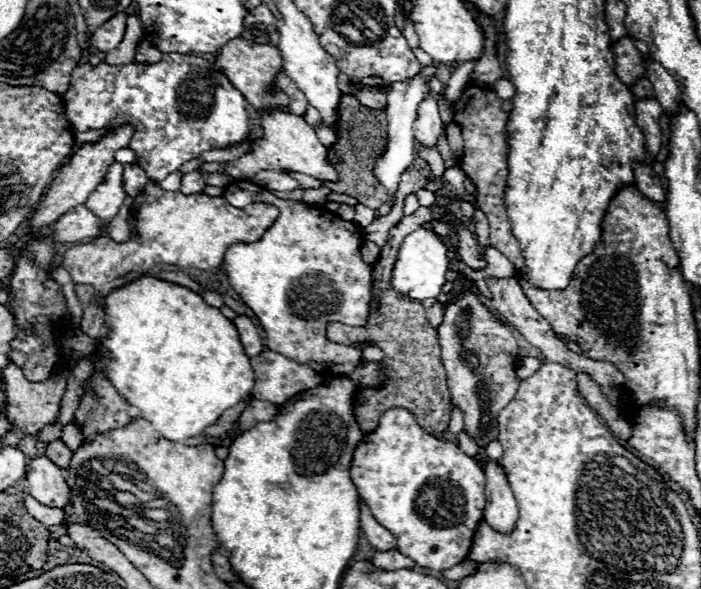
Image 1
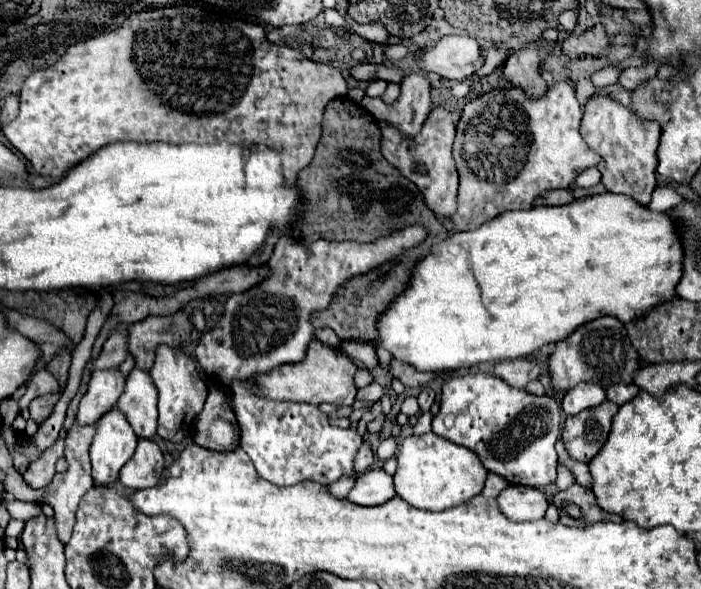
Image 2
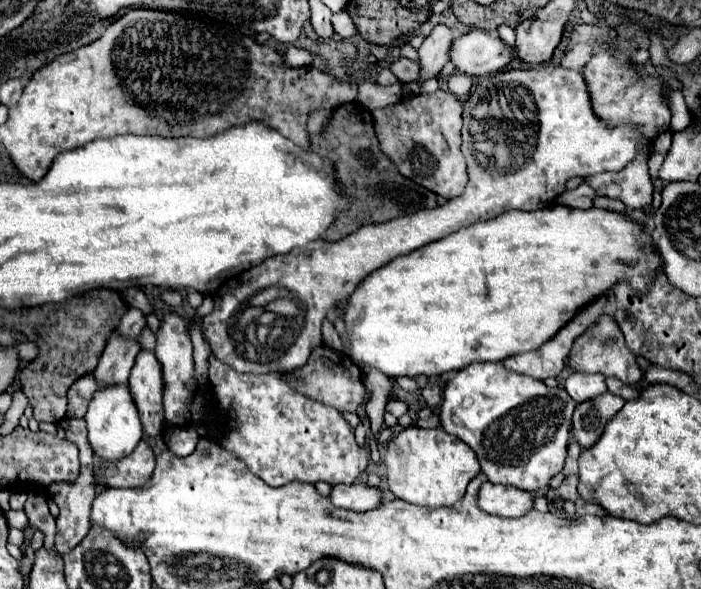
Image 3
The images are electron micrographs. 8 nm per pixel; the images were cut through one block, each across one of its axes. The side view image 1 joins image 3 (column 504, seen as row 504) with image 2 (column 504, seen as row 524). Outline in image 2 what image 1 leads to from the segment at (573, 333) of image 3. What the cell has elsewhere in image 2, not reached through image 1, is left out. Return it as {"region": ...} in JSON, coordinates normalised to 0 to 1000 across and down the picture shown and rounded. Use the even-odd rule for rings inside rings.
{"region":[[[728,611],[705,618],[702,635],[733,659],[748,659],[753,649],[770,638],[770,628],[773,625],[762,611]]]}

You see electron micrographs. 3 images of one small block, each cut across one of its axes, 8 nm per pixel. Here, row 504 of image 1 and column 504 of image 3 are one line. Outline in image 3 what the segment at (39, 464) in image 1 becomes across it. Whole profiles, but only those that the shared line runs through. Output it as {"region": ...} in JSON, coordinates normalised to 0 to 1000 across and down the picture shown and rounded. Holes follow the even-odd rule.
{"region":[[[670,51],[648,65],[642,78],[642,105],[653,122],[673,132],[708,126],[733,98],[733,85],[725,81],[708,54],[693,51]]]}

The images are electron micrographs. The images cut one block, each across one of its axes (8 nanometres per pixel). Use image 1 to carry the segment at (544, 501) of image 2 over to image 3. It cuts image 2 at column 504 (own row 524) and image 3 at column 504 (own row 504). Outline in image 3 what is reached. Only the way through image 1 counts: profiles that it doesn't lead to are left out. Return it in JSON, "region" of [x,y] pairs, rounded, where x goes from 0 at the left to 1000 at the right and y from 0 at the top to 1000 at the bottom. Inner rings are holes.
{"region":[[[693,818],[685,829],[682,859],[696,873],[736,879],[736,876],[745,876],[762,862],[762,842],[750,832]]]}

